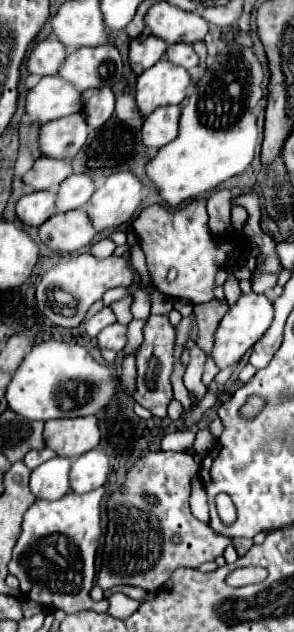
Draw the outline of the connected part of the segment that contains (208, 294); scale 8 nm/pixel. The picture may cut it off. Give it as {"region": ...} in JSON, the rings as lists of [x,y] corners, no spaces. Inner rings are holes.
{"region":[[[197,197],[183,209],[167,209],[163,205],[151,205],[139,213],[133,221],[133,229],[139,237],[139,245],[147,257],[147,269],[153,277],[153,283],[169,297],[187,299],[189,303],[207,303],[213,299],[215,273],[223,265],[235,263],[233,249],[235,243],[223,237],[211,235],[207,227],[207,209],[205,197]],[[177,269],[177,279],[173,283],[167,281],[167,271]]]}

